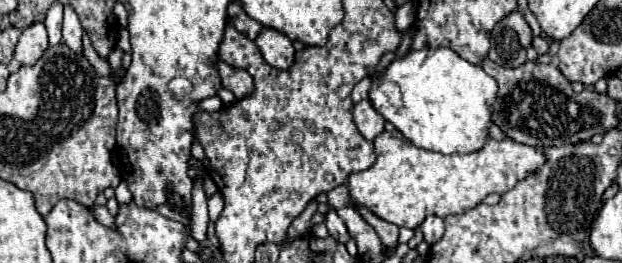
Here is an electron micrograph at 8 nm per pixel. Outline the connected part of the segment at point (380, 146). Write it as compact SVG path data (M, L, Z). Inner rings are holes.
M381 132L375 138L377 162L357 174L351 174L347 188L355 204L367 206L379 218L405 228L417 228L429 214L441 218L451 214L463 214L479 206L491 192L505 194L519 180L535 174L545 162L545 150L519 144L511 138L495 140L487 138L483 150L475 154L441 154L421 150L409 140Z

